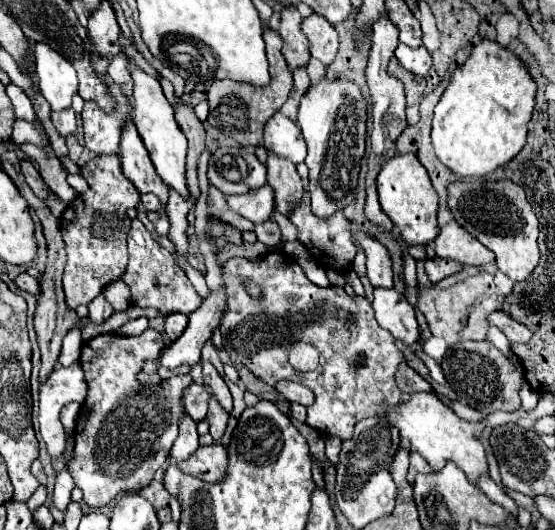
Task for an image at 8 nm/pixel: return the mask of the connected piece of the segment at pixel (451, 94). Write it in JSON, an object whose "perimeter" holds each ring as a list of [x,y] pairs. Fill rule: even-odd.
{"perimeter":[[[482,39],[466,59],[462,67],[452,73],[452,79],[442,93],[440,103],[434,109],[432,121],[432,145],[438,159],[460,177],[486,177],[494,169],[504,167],[526,143],[526,125],[532,119],[536,103],[536,83],[510,49],[498,45],[498,41]]]}

